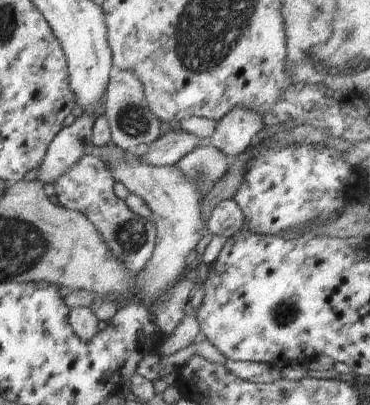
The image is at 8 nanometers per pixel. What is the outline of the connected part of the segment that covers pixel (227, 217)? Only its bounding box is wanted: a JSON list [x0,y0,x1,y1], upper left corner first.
[206,198,244,238]

